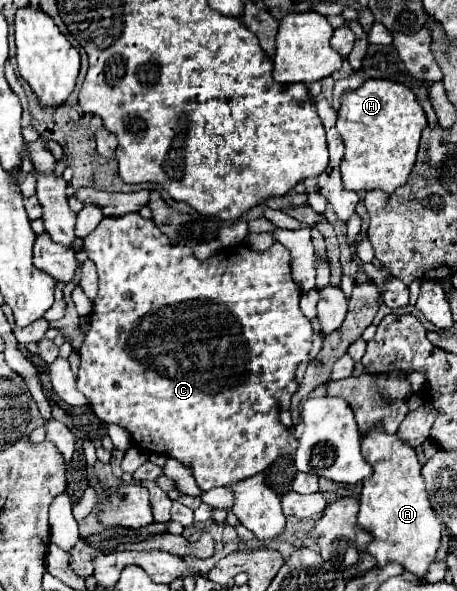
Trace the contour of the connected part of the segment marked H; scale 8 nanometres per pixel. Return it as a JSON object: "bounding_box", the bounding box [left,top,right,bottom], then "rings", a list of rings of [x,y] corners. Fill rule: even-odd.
{"bounding_box":[336,79,426,193],"rings":[[[368,79],[356,91],[348,91],[342,97],[344,97],[344,101],[340,103],[336,129],[346,147],[344,159],[340,163],[344,187],[350,191],[380,189],[384,193],[394,193],[394,189],[398,189],[400,185],[404,185],[408,181],[412,165],[416,161],[420,133],[426,125],[426,115],[424,115],[422,107],[418,105],[414,93],[406,85],[388,81],[388,79]]]}

